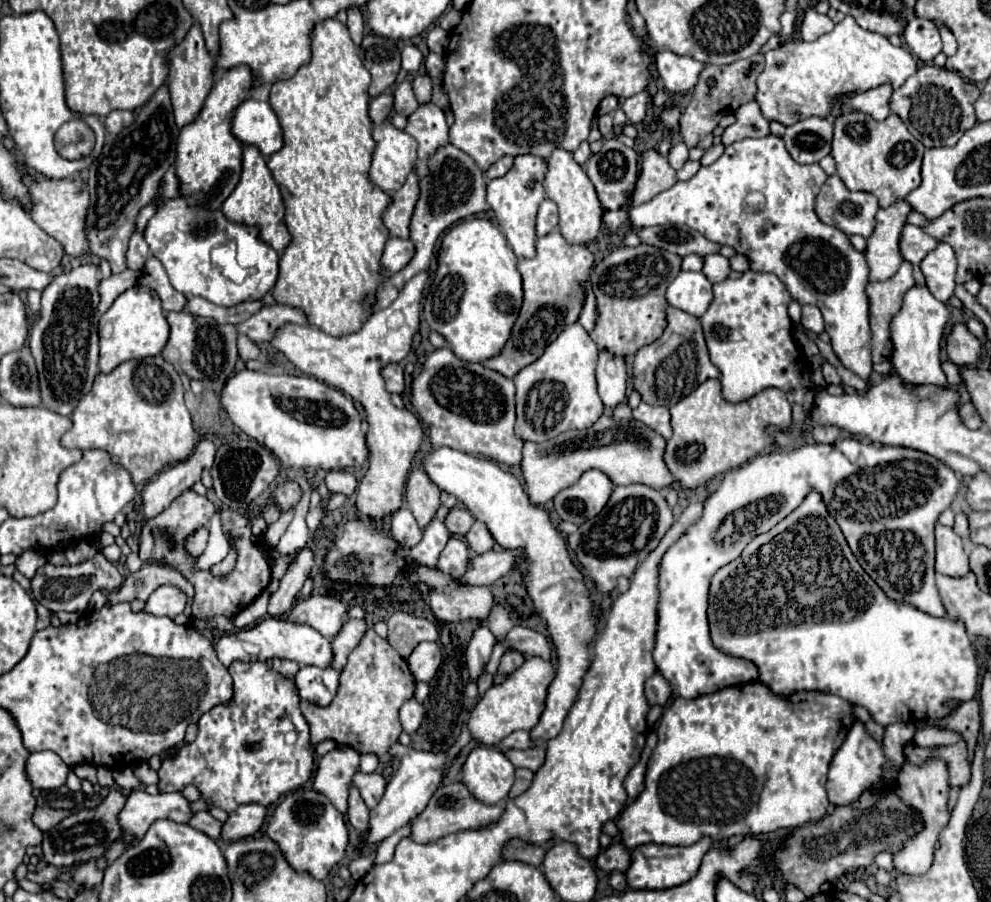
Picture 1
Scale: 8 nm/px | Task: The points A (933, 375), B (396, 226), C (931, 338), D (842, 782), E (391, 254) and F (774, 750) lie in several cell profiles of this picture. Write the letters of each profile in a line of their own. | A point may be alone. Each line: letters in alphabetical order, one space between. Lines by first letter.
A C
B
D
E
F

